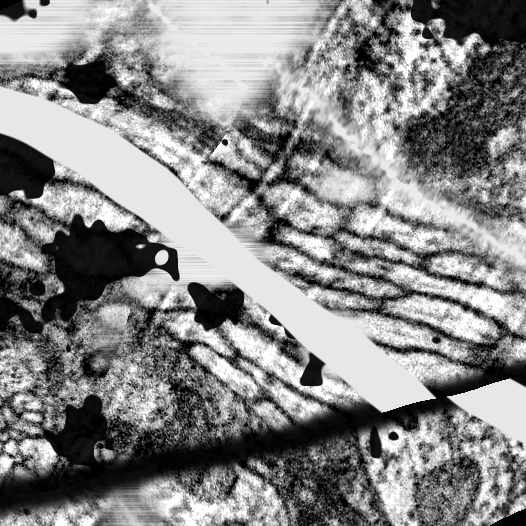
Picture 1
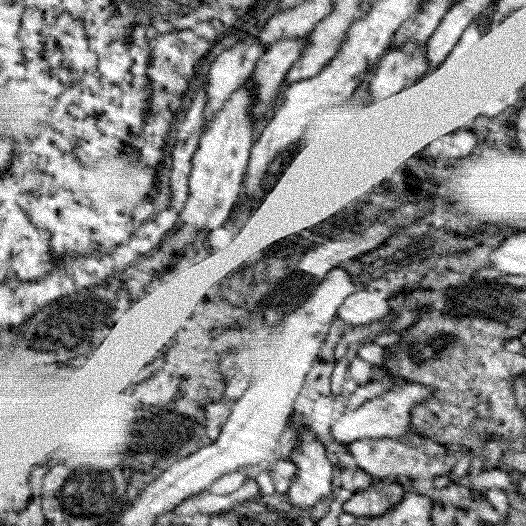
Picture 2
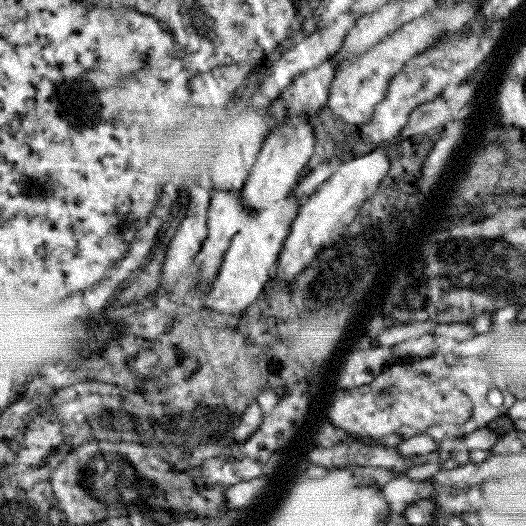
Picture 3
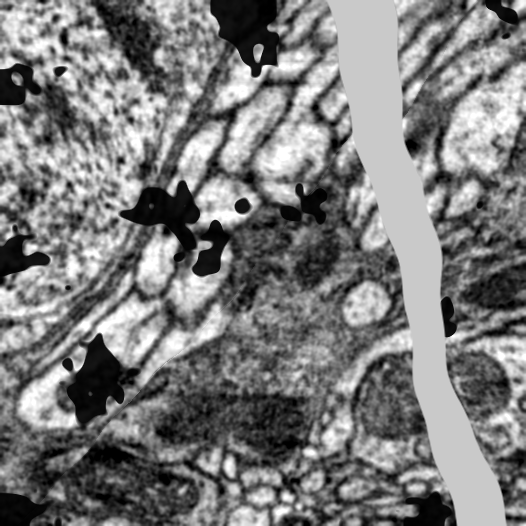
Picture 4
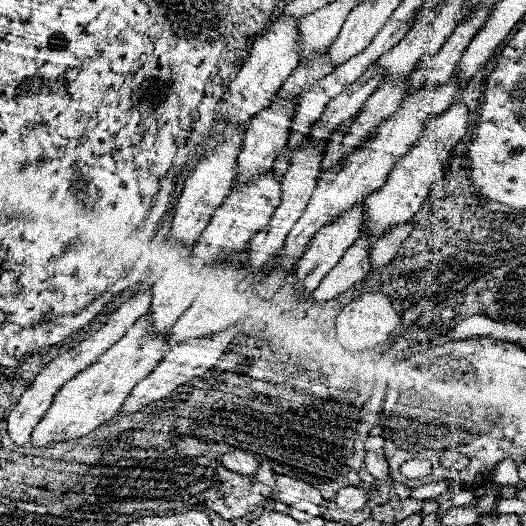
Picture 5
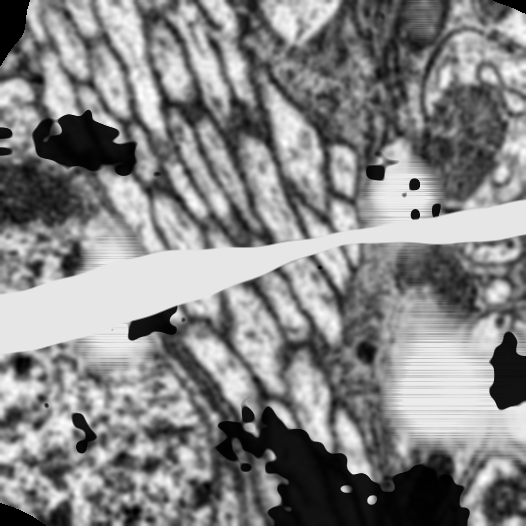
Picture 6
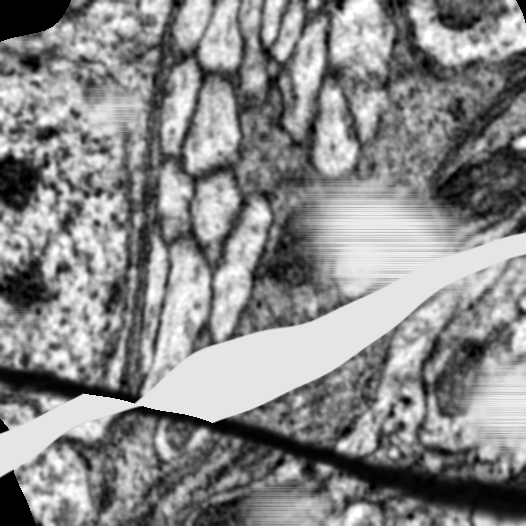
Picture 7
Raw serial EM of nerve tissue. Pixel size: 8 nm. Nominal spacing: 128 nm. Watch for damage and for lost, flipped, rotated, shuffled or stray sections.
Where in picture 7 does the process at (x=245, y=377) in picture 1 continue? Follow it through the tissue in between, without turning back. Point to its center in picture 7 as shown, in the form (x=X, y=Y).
(x=337, y=148)

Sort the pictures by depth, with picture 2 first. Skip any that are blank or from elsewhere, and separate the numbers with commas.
2, 3, 7, 4, 5, 6, 1

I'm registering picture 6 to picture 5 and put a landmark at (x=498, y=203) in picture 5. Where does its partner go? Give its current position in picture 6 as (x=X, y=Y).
(x=324, y=10)

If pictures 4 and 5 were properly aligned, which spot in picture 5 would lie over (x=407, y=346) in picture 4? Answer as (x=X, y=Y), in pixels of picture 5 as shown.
(x=406, y=356)

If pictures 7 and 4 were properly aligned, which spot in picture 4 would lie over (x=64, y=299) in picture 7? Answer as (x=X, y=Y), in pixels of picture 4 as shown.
(x=71, y=221)

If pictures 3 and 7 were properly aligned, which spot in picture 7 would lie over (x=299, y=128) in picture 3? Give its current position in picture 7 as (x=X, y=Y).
(x=217, y=104)

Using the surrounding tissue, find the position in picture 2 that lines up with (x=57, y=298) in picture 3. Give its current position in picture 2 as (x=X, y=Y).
(x=73, y=272)

